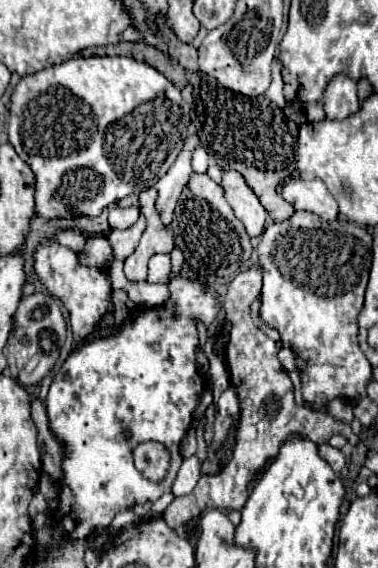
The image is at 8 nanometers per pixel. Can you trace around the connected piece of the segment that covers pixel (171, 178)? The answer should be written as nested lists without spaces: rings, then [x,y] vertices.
[[[194,135],[188,137],[186,143],[184,143],[184,149],[180,151],[176,163],[168,169],[168,173],[164,175],[164,179],[160,179],[156,183],[156,189],[158,189],[158,201],[156,201],[156,209],[162,217],[162,221],[166,225],[170,225],[172,221],[172,213],[174,213],[174,207],[184,191],[184,187],[188,185],[188,179],[192,175],[192,167],[190,167],[190,161],[192,161],[192,151],[200,145],[200,139]]]

